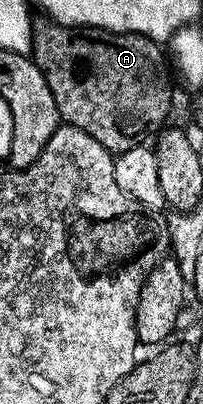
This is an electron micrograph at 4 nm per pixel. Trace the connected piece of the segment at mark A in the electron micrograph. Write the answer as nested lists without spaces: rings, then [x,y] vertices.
[[[39,17],[34,20],[31,28],[29,55],[47,76],[47,84],[53,93],[60,120],[68,127],[89,133],[93,141],[101,141],[105,150],[118,153],[144,146],[168,122],[166,119],[171,111],[173,71],[165,58],[164,48],[162,51],[159,47],[162,46],[156,40],[144,35],[100,31],[93,27],[67,27],[53,19]]]

